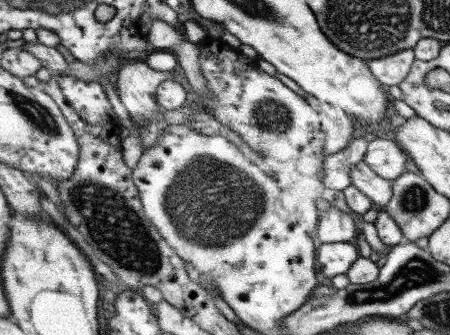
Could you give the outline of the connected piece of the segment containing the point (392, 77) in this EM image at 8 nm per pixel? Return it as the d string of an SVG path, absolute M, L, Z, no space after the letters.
M405 49L398 50L386 57L365 60L365 65L380 84L389 87L397 86L407 76L414 59L412 49Z

